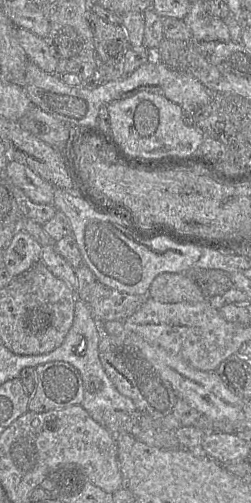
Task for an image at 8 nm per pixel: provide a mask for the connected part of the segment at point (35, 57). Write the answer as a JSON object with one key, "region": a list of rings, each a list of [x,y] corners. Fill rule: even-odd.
{"region":[[[17,29],[17,39],[29,61],[47,73],[56,73],[57,60],[46,40],[23,29]]]}

